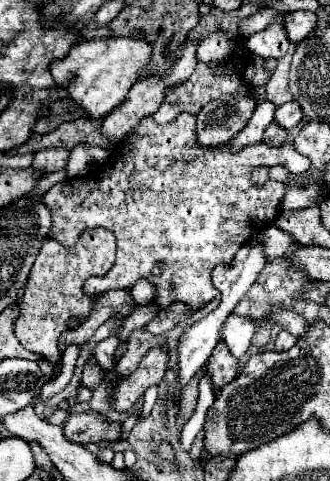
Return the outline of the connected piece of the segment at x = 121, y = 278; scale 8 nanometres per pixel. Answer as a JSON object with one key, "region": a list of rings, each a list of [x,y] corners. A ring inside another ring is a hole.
{"region":[[[183,113],[165,125],[157,125],[149,115],[139,123],[131,137],[119,143],[101,169],[93,169],[89,175],[79,179],[65,179],[43,195],[43,203],[47,203],[53,217],[49,237],[57,239],[63,247],[71,247],[85,229],[105,227],[117,237],[117,265],[101,279],[103,287],[97,293],[129,289],[139,277],[147,277],[157,285],[157,301],[163,309],[169,307],[171,301],[181,301],[193,311],[203,309],[211,299],[219,297],[219,291],[211,287],[211,269],[217,263],[231,263],[239,247],[243,247],[243,243],[251,237],[263,233],[281,213],[287,185],[265,183],[263,187],[255,187],[249,181],[249,175],[257,165],[307,169],[311,161],[299,155],[291,145],[269,147],[265,143],[255,143],[255,147],[245,147],[241,151],[229,151],[225,147],[201,149],[197,145],[195,115]],[[155,265],[161,265],[159,277],[151,275]]]}

